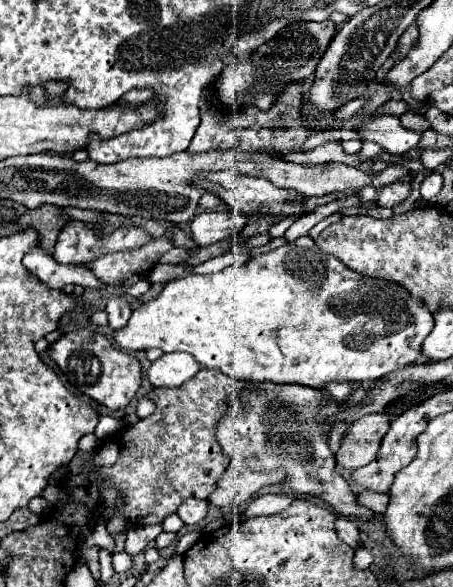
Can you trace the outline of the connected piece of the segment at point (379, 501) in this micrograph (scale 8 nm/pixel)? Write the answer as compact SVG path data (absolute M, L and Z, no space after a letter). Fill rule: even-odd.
M366 490L363 493L357 494L357 502L361 506L368 507L376 514L382 515L389 503L389 496L386 493Z

